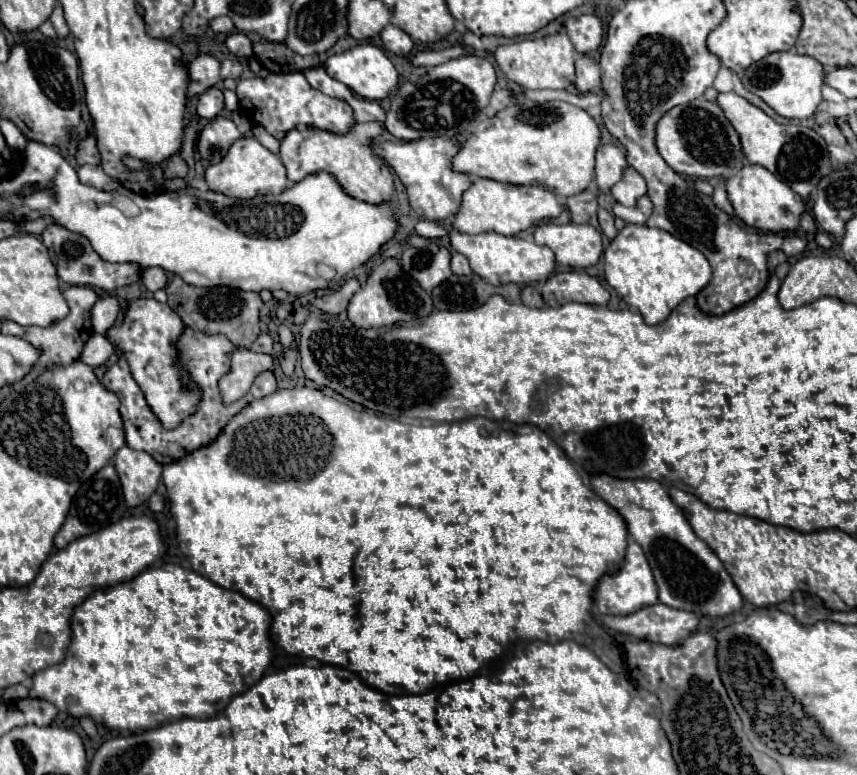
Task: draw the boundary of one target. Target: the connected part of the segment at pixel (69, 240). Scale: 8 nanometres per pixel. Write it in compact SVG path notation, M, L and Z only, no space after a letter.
M48 224L42 232L42 242L50 252L50 258L58 270L58 278L68 282L68 284L76 284L76 286L90 286L90 288L100 288L106 292L112 292L120 286L130 286L134 282L140 280L140 268L136 264L110 264L106 260L102 260L90 246L90 242L76 234L70 232L58 224Z

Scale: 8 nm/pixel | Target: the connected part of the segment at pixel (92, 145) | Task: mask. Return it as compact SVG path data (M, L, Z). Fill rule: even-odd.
M86 134L84 138L78 140L78 152L76 152L76 164L98 164L100 162L100 152L96 148L96 136Z

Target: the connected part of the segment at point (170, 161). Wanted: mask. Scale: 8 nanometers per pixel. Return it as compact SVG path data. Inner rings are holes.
M176 152L172 156L168 156L162 162L162 170L166 178L186 178L188 176L188 164L182 158L182 152Z

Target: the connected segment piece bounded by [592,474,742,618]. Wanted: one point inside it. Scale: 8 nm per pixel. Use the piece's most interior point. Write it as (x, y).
(689, 576)

